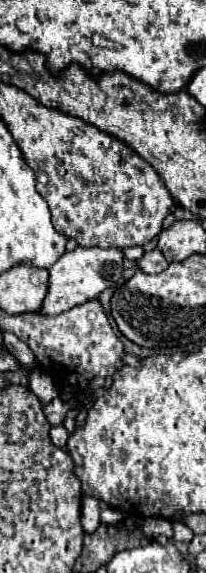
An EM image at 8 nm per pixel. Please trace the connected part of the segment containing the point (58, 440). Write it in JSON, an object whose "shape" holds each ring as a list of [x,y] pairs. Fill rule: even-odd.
{"shape":[[[52,426],[52,428],[50,428],[50,440],[54,442],[54,446],[66,448],[66,440],[68,440],[66,428],[64,428],[64,426]]]}

